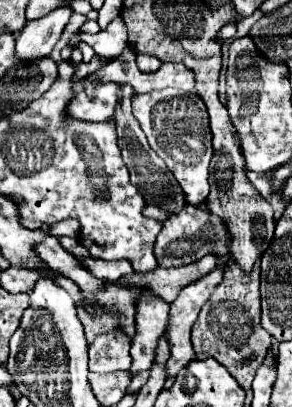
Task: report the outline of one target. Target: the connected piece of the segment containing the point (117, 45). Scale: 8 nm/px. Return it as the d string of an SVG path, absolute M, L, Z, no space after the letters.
M115 17L113 23L109 23L107 29L103 29L101 33L75 33L67 45L75 47L79 43L89 44L96 54L101 57L111 57L115 59L119 53L123 53L123 49L129 45L127 43L127 29L121 17Z

